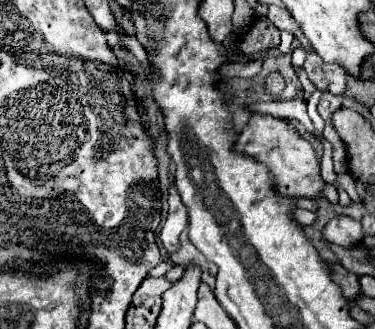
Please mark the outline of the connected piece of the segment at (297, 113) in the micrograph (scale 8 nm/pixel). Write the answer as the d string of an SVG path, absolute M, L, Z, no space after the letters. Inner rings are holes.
M303 90L297 92L295 98L291 100L283 100L281 104L263 104L263 102L255 102L249 106L251 110L257 110L257 112L267 112L267 114L273 114L273 116L279 116L279 118L289 118L289 120L299 120L307 132L315 134L315 128L313 122L309 120L307 116L307 100L303 96Z

